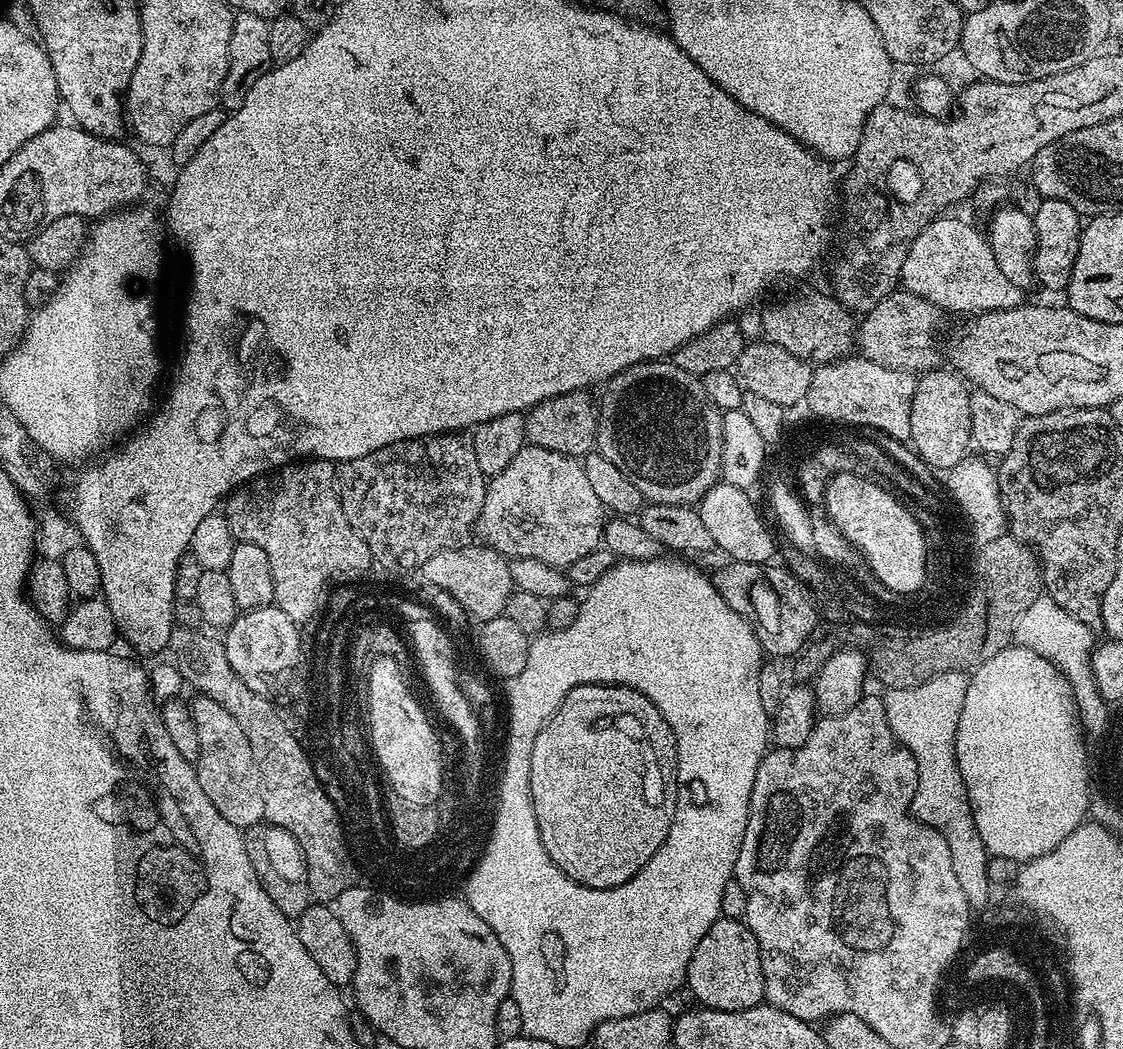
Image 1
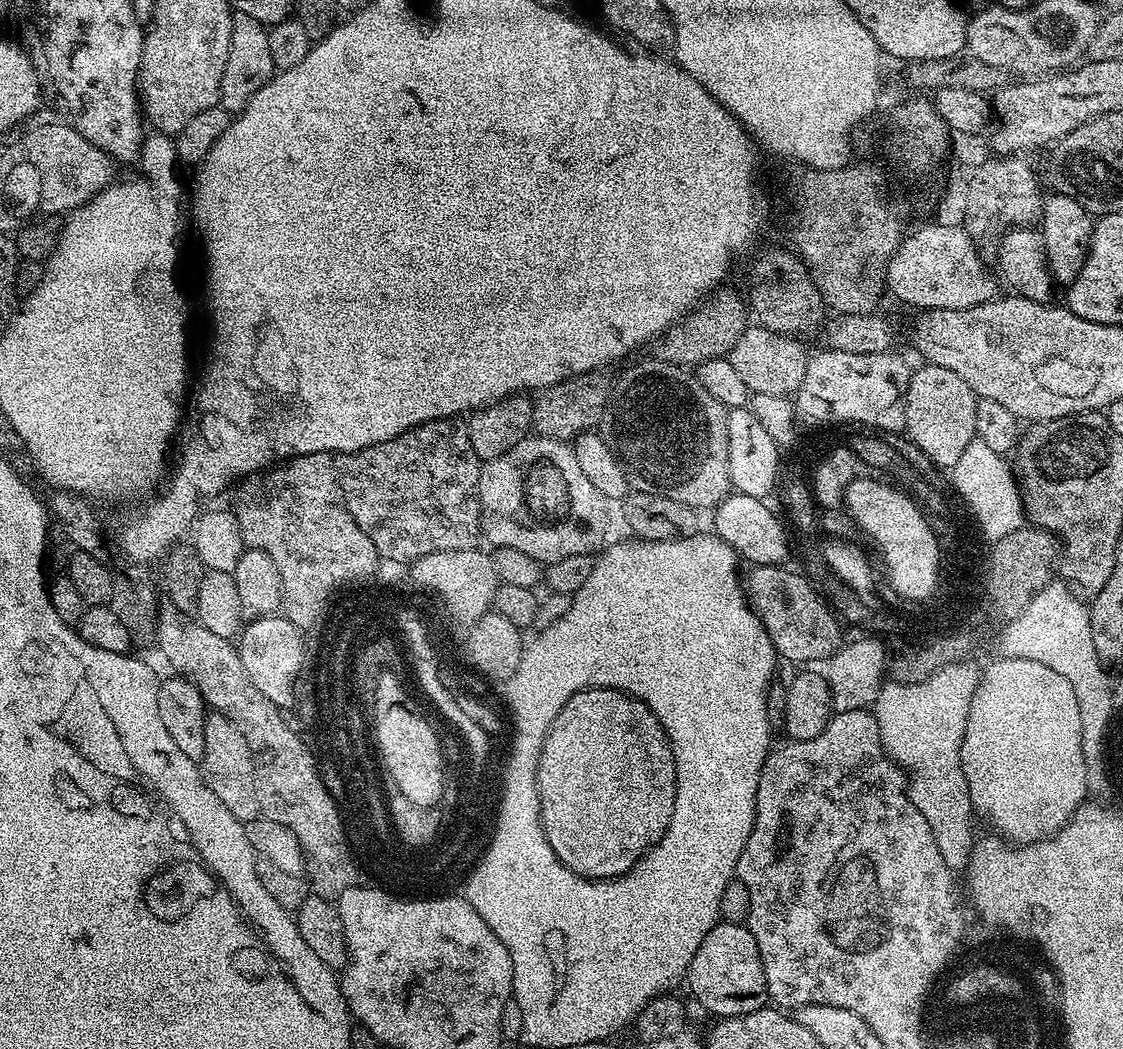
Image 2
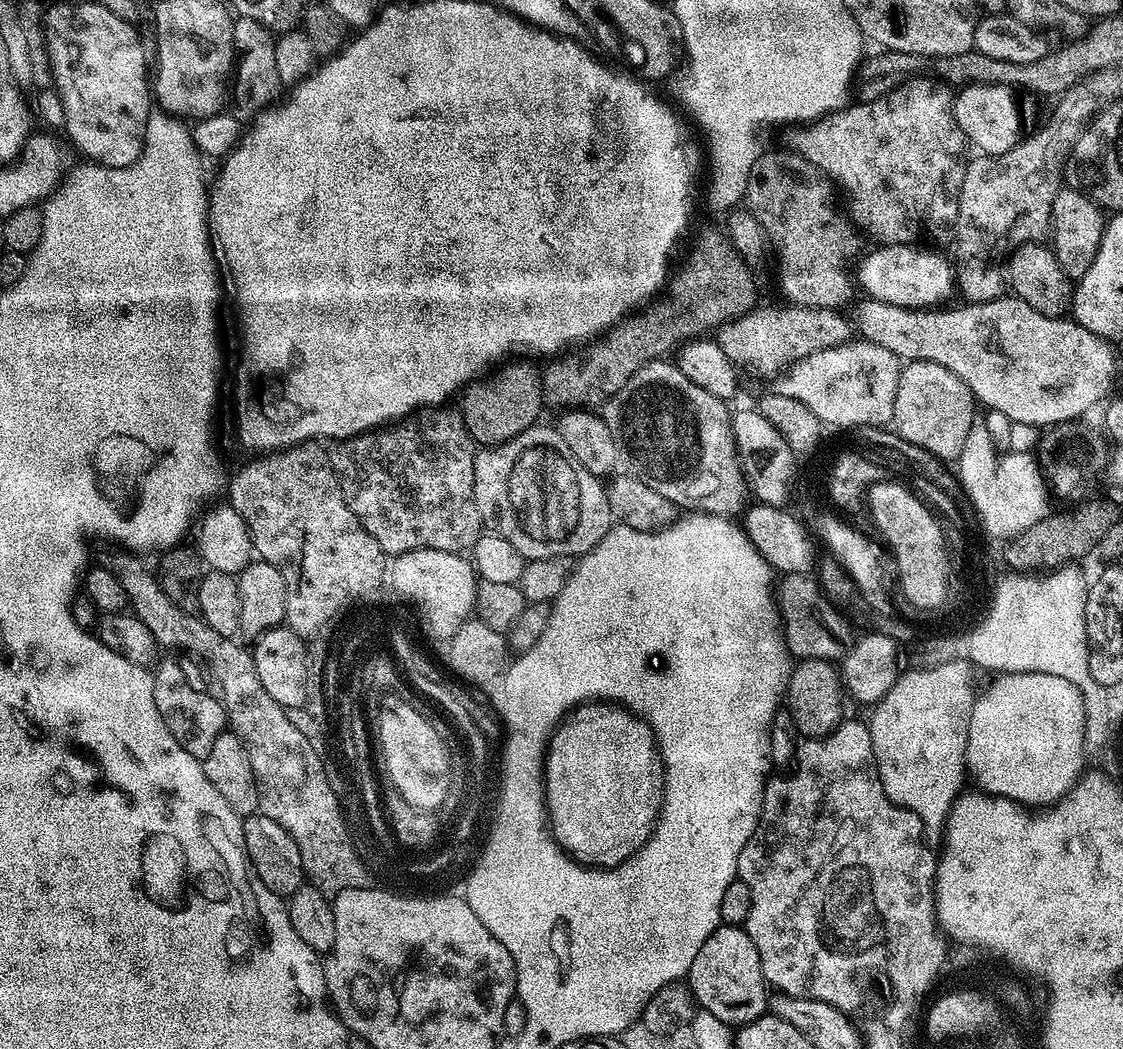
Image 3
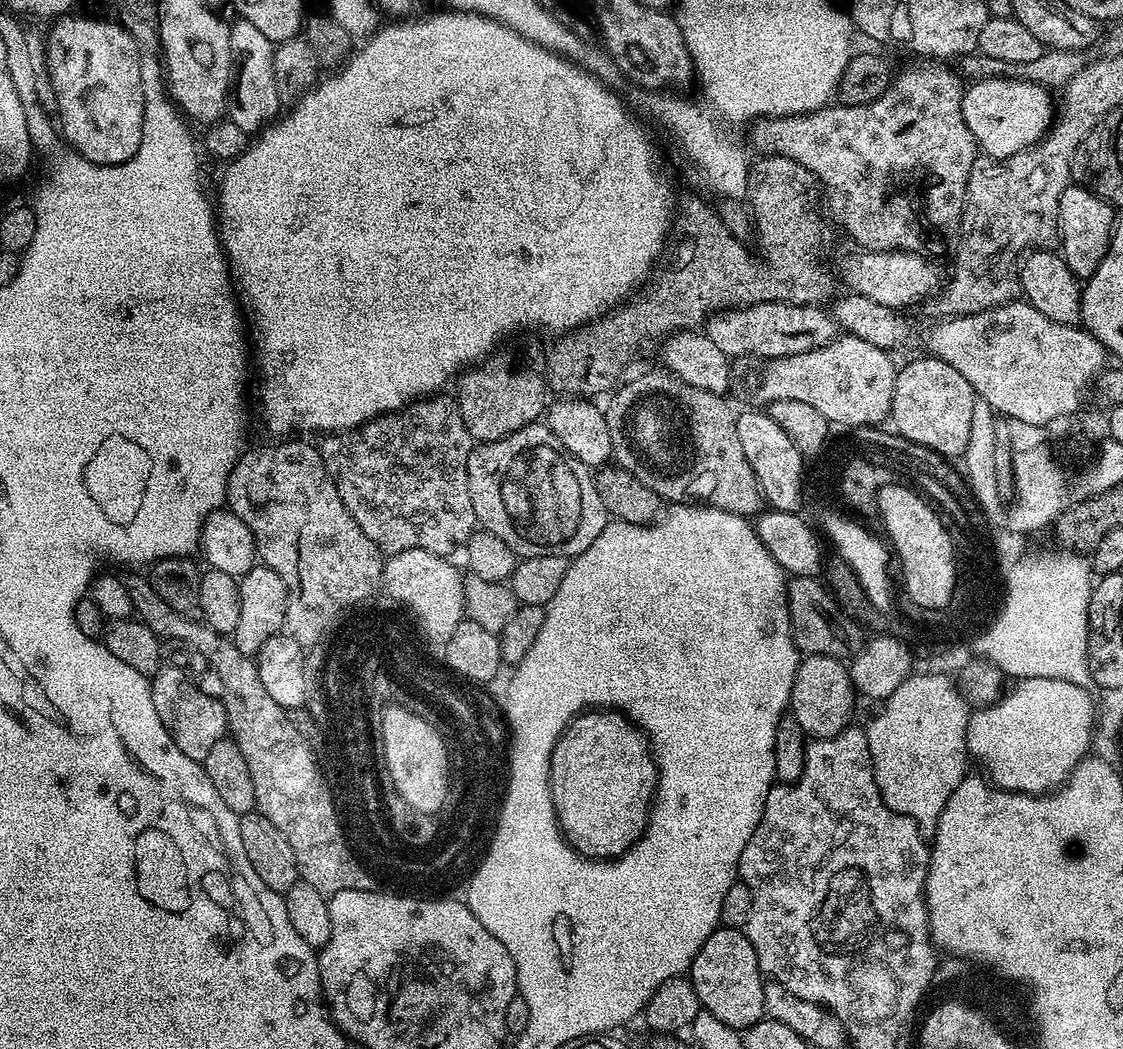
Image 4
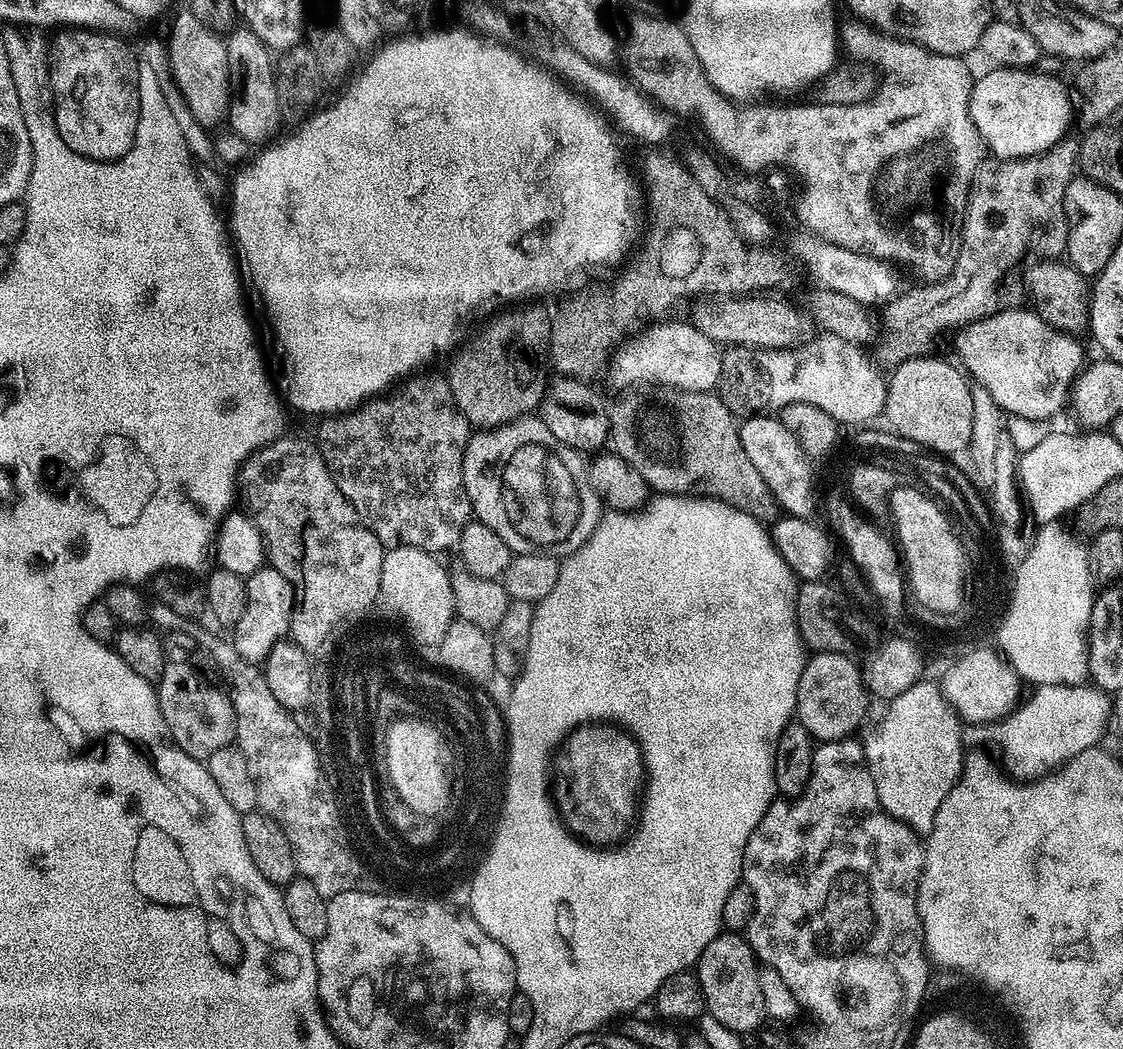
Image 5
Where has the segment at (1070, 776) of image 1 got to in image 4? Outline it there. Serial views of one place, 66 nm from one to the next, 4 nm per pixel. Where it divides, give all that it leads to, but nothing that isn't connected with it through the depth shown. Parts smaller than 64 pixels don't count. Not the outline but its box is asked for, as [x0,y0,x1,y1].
[968,677,1091,794]

